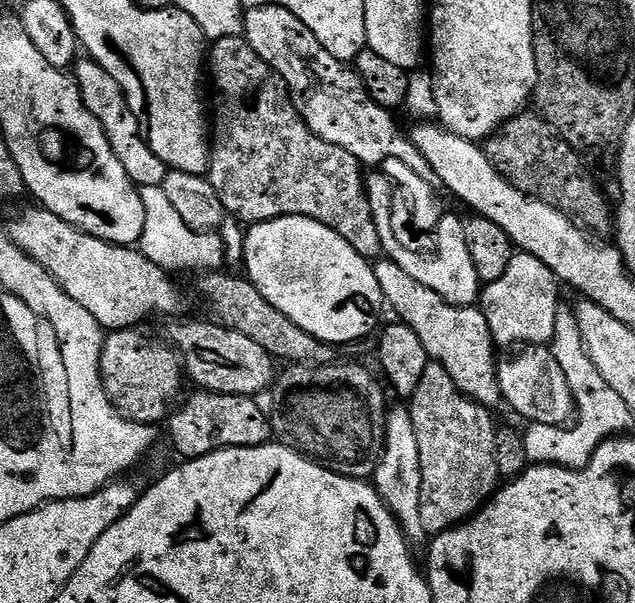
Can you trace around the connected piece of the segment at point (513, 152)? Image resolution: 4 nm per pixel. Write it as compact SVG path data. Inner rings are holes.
M528 112L517 113L488 138L483 151L489 163L518 191L564 213L581 229L593 235L609 232L614 225L613 206L608 206L599 183L584 166L583 156L539 112Z

